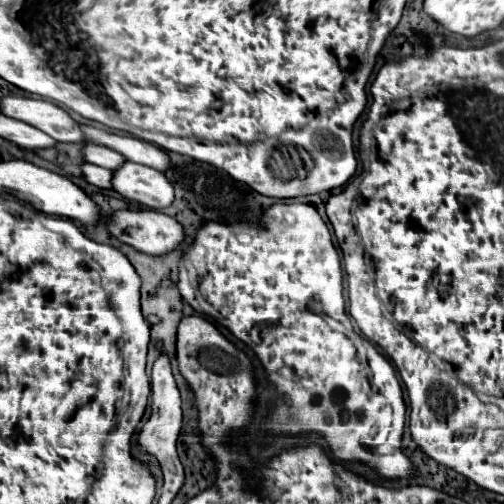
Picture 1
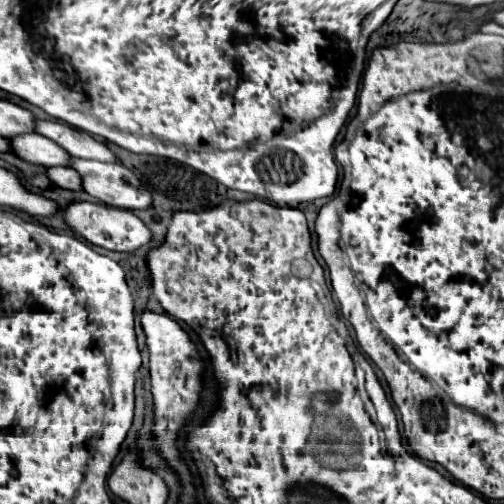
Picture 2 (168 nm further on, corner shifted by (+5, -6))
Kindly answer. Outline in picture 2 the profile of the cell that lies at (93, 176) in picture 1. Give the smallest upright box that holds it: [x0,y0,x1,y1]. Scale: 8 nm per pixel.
[48,167,84,191]

